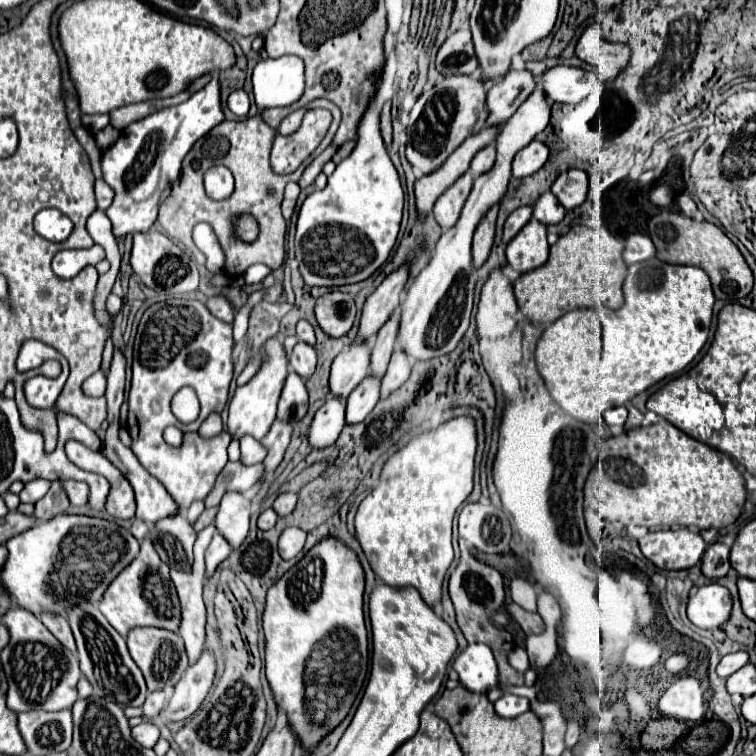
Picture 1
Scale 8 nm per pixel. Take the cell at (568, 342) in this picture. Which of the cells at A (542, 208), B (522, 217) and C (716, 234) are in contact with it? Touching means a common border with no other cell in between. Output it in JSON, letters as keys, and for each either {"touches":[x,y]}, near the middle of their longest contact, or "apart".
{"A":"apart","B":"apart","C":{"touches":[693,266]}}

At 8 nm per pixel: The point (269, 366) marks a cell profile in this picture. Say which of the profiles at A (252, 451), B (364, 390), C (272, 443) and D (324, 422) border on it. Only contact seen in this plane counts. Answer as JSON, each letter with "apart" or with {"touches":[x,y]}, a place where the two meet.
{"A":{"touches":[251,436]},"B":"apart","C":{"touches":[268,430]},"D":"apart"}

